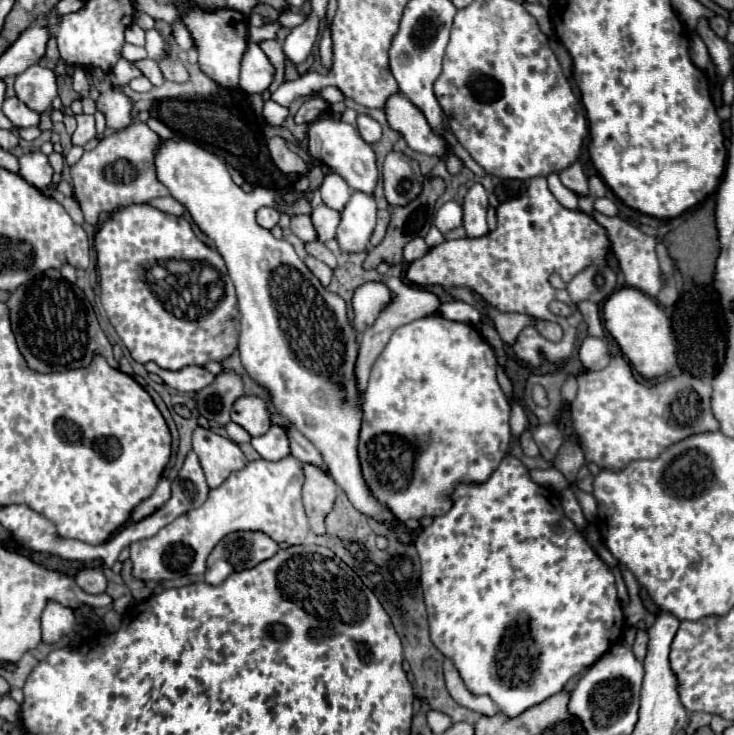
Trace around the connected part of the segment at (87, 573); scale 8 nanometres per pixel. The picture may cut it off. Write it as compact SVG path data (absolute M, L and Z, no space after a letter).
M87 568L87 570L77 572L75 582L87 594L103 594L107 588L107 578L103 576L99 568Z

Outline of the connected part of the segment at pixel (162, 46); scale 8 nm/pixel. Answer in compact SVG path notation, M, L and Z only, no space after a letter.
M149 30L147 32L145 50L147 50L147 58L151 58L151 60L161 60L163 54L167 52L167 44L163 42L163 38L159 36L157 30Z

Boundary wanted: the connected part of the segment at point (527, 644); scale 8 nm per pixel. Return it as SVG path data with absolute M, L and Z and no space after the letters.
M505 456L499 464L499 468L491 474L491 478L483 484L459 484L453 492L453 508L435 518L433 524L417 534L415 548L421 558L421 586L423 586L423 598L429 614L429 628L431 628L431 640L433 644L453 660L457 666L465 686L469 688L471 694L481 696L487 694L499 708L509 718L515 718L523 714L527 708L541 704L549 696L557 694L559 690L565 688L565 684L579 674L583 668L595 664L621 636L621 630L625 626L623 622L623 612L619 606L617 598L617 588L615 588L615 576L609 570L609 566L595 554L595 550L587 544L587 540L581 536L577 526L565 516L561 508L559 494L553 490L539 486L531 480L529 470L515 458L515 456Z

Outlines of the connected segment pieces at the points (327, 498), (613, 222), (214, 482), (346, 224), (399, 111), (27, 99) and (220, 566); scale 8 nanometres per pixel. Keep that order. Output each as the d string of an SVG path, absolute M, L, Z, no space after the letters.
M305 464L305 484L303 484L303 504L309 518L309 528L315 536L325 534L325 516L331 512L335 496L337 496L337 484L329 474L323 474L317 466Z
M594 210L593 216L595 216L595 220L601 226L607 228L609 238L613 242L613 254L619 260L619 266L621 266L621 270L625 274L627 284L633 286L633 288L637 288L637 290L641 290L641 292L645 292L647 296L655 298L659 294L659 290L661 290L661 270L659 270L659 260L657 260L657 254L655 254L655 242L657 240L651 238L651 236L647 236L647 234L643 234L639 228L631 226L629 222L625 222L619 216L609 218L609 216L599 214L597 210Z
M201 426L193 432L193 452L199 456L209 488L221 486L231 472L241 470L247 464L243 452L233 440Z
M353 192L345 210L341 212L341 222L337 226L337 242L343 252L363 252L369 248L369 238L375 228L377 204L375 198L363 192Z
M393 94L385 106L385 112L391 128L401 132L413 150L439 158L447 154L445 138L433 132L423 112L403 94Z
M39 64L29 66L15 78L15 94L35 112L45 112L53 98L57 98L57 80L53 70Z
M233 532L227 534L209 554L205 582L221 584L229 574L257 566L275 556L279 544L263 532Z

